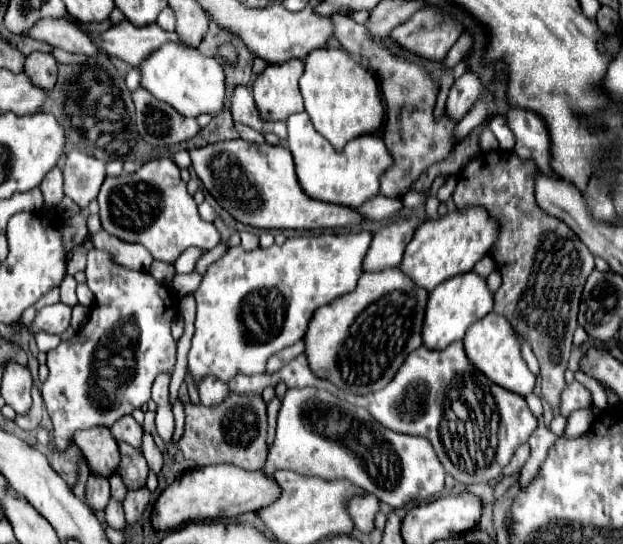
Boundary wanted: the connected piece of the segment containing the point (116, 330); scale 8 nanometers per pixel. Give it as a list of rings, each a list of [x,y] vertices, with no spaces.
[[[107,251],[87,253],[87,285],[95,295],[87,323],[59,347],[47,353],[49,377],[41,395],[53,421],[51,449],[63,453],[73,445],[73,433],[91,427],[111,427],[123,415],[151,399],[151,385],[159,373],[171,373],[177,343],[171,337],[171,321],[177,315],[177,299],[157,283],[151,273],[131,271],[111,259]]]

